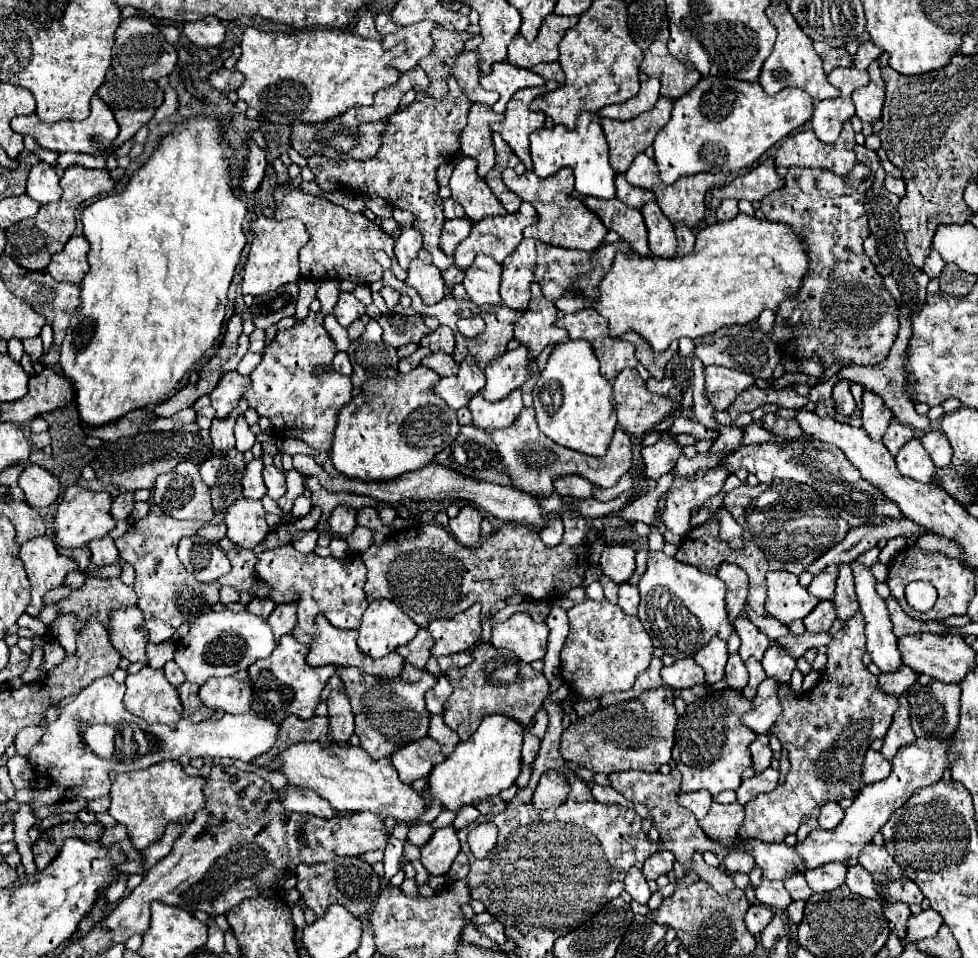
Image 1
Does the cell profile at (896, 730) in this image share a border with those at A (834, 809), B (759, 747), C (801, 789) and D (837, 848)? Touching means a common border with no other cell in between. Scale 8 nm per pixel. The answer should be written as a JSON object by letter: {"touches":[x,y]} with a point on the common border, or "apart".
{"A":"apart","B":"apart","C":{"touches":[891,717]},"D":{"touches":[902,746]}}

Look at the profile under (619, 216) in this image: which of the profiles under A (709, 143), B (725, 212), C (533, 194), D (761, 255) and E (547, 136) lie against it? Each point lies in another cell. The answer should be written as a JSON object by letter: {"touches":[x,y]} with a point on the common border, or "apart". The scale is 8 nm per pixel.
{"A":"apart","B":"apart","C":{"touches":[594,214]},"D":{"touches":[639,253]},"E":{"touches":[597,197]}}

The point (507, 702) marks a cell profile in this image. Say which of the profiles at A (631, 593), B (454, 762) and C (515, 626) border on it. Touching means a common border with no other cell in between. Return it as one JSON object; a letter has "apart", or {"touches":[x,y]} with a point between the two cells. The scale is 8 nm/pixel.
{"A":"apart","B":{"touches":[492,714]},"C":{"touches":[523,661]}}

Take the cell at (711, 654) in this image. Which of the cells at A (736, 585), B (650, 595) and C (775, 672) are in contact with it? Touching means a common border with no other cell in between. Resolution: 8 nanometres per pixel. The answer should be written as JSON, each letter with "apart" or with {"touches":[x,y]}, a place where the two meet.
{"A":"apart","B":{"touches":[708,642]},"C":"apart"}

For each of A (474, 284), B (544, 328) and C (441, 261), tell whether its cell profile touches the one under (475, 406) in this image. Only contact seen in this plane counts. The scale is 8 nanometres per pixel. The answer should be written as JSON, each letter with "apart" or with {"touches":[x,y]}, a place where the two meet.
{"A":"apart","B":"apart","C":"apart"}

